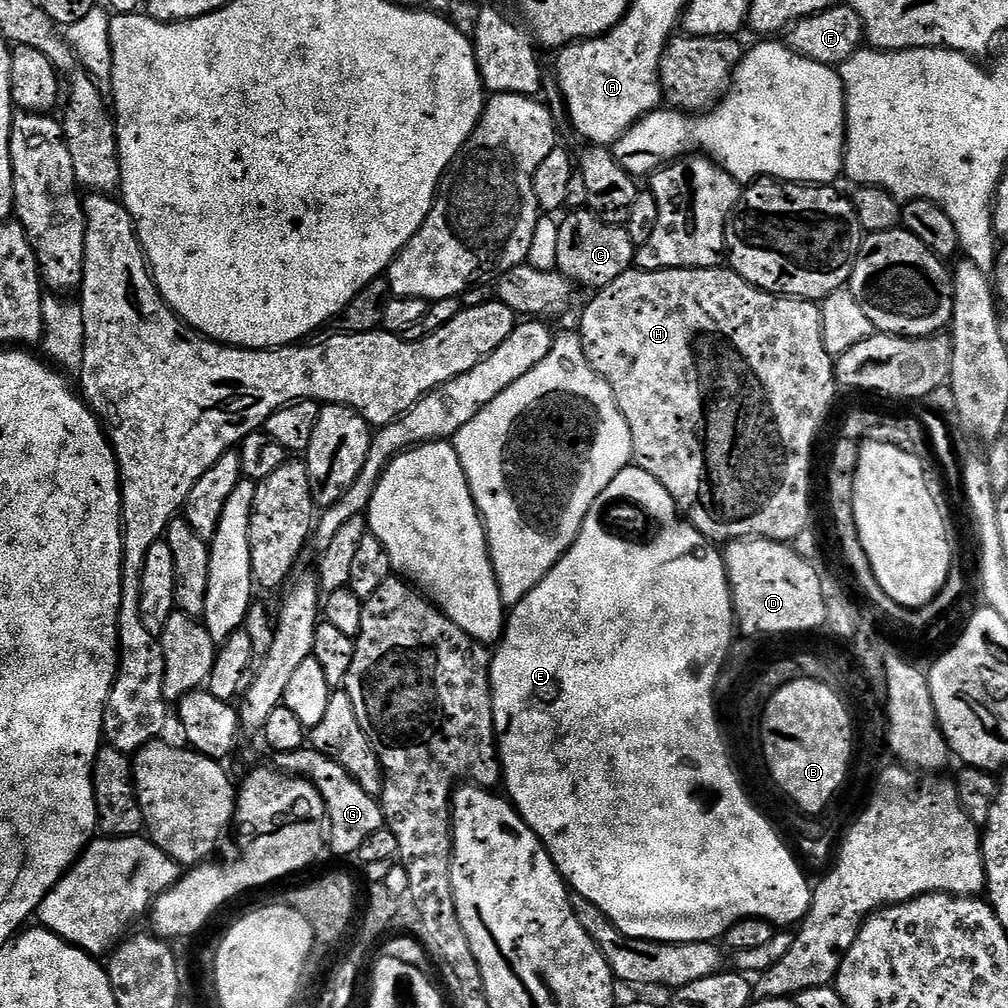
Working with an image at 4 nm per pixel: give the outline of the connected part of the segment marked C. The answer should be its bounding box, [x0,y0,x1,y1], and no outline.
[555,210,638,290]

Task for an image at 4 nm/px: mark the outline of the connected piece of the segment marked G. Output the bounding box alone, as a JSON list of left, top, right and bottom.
[275,746,385,857]

